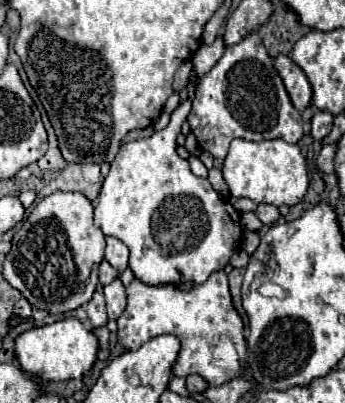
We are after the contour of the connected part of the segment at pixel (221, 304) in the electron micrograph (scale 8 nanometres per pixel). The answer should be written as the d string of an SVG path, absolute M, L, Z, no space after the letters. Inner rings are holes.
M217 271L203 285L197 285L191 291L183 291L179 287L151 287L141 283L139 279L133 279L133 283L127 287L127 299L127 309L117 319L117 337L125 349L133 351L155 335L173 333L181 339L181 351L179 359L175 361L173 375L187 377L191 373L197 373L201 377L207 377L210 385L217 386L232 379L223 368L211 363L211 347L219 345L219 339L223 335L243 337L243 321L231 303L225 271ZM211 297L215 301L211 301Z

